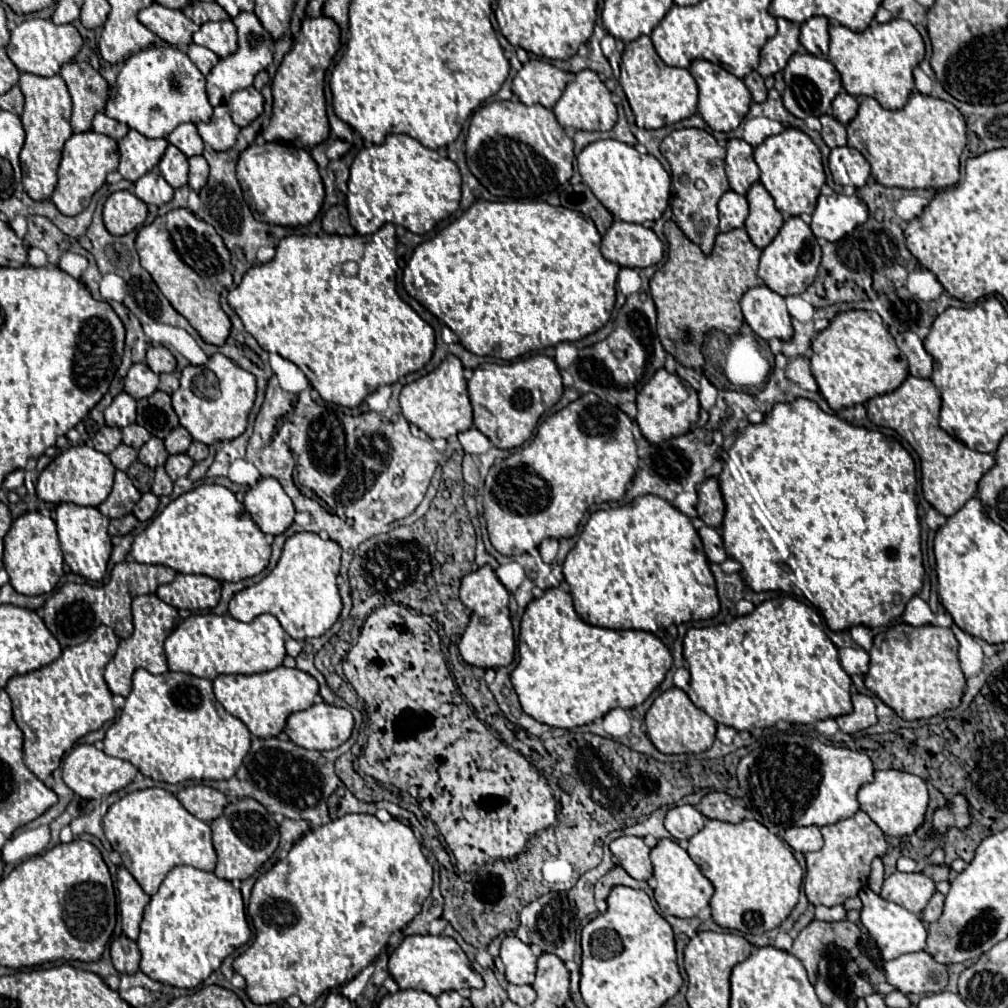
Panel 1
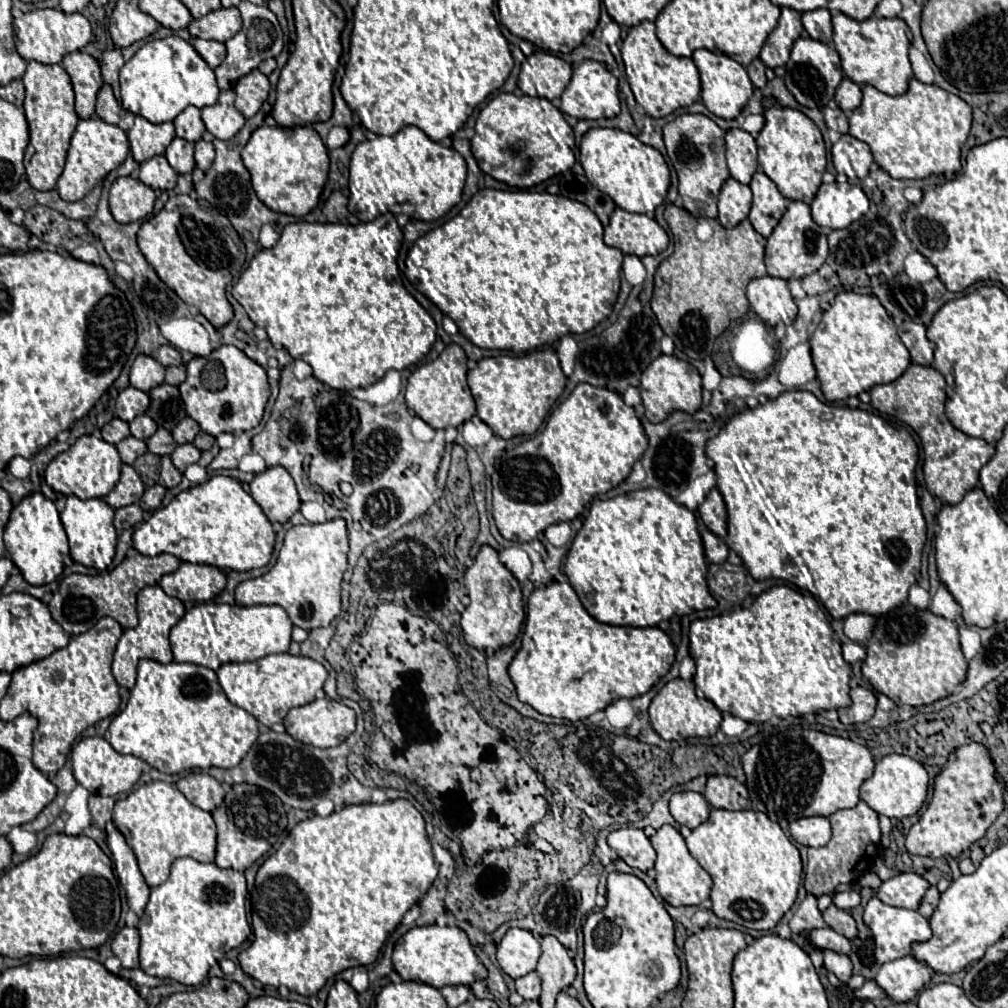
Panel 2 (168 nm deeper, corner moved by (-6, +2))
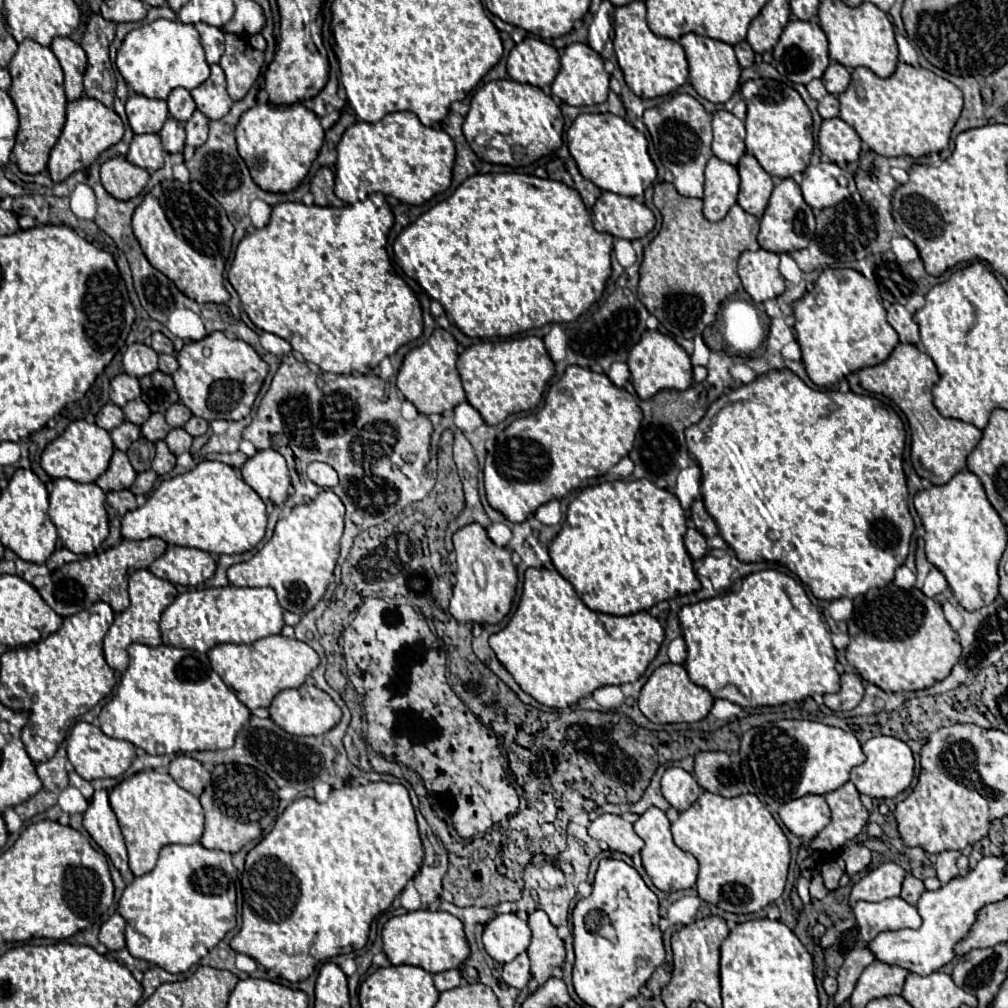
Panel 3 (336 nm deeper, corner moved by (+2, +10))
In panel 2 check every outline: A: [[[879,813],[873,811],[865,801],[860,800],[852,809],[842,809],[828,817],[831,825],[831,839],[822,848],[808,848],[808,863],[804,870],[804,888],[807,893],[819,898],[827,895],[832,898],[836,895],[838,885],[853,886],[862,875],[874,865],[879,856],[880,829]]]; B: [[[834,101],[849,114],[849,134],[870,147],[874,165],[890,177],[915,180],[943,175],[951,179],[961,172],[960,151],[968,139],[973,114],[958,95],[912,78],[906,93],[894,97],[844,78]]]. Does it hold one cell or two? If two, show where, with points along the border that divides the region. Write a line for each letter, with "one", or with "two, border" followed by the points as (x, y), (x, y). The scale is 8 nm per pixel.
A: one
B: two, border (862, 87), (861, 100), (850, 114)

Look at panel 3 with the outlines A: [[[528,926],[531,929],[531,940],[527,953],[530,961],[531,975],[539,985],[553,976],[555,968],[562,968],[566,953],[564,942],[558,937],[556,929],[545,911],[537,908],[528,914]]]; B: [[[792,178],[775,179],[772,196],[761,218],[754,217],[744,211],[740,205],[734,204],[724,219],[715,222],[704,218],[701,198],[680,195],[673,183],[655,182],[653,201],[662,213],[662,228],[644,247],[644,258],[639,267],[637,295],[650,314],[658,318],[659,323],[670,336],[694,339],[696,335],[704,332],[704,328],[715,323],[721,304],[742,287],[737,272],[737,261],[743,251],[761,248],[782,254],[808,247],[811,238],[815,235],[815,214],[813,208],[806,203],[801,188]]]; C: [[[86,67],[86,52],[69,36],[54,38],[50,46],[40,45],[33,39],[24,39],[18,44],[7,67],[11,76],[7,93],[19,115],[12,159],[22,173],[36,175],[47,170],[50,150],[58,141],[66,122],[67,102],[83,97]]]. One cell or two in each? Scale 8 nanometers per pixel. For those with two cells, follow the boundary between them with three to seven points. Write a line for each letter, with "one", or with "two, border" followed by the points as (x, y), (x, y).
A: one
B: two, border (759, 218), (756, 240), (760, 247)
C: two, border (50, 46), (49, 48), (57, 58), (62, 70), (63, 89), (67, 101)

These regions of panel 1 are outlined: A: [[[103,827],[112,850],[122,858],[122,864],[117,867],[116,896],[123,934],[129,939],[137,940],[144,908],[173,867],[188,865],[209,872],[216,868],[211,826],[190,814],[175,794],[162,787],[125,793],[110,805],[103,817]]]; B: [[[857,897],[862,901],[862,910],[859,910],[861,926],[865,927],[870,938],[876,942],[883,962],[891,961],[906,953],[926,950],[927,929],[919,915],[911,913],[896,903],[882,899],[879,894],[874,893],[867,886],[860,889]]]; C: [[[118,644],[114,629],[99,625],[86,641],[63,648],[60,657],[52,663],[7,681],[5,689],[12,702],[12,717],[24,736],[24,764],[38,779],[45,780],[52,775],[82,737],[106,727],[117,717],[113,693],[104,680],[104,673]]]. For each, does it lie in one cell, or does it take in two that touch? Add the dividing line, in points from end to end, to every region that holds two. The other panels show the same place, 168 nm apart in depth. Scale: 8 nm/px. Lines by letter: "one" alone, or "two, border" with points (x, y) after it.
A: two, border (123, 863), (139, 886), (150, 896)
B: one
C: one

